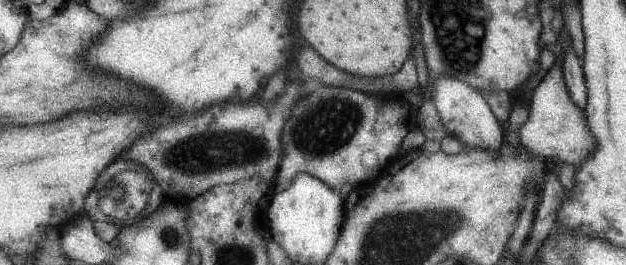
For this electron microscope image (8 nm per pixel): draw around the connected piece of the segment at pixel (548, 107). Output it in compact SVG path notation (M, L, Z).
M558 38L553 54L555 54L554 61L549 69L543 72L539 80L532 85L533 93L527 120L517 128L516 135L521 146L529 155L542 157L545 161L555 164L559 162L571 164L573 168L577 169L595 150L595 136L589 132L583 110L571 102L571 96L565 88L561 72L564 58Z

